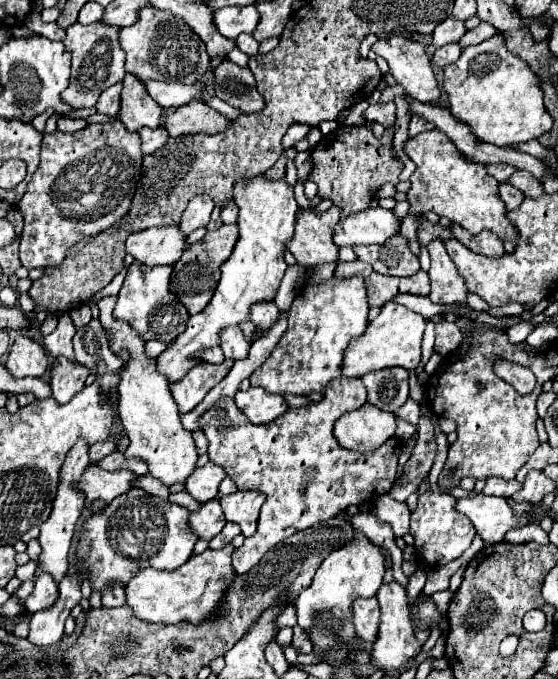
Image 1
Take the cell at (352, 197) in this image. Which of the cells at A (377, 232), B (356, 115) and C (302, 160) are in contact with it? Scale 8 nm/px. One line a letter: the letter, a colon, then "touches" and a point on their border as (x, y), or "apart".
A: touches (354, 212)
B: touches (352, 125)
C: touches (312, 163)

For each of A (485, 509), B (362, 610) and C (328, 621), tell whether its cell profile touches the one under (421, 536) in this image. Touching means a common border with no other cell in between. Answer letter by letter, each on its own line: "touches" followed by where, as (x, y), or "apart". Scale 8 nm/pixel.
A: touches (465, 516)
B: apart
C: apart

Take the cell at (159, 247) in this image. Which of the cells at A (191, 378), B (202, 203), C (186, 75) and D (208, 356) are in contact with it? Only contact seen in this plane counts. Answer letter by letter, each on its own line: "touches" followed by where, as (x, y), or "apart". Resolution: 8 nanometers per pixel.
A: apart
B: touches (181, 232)
C: apart
D: apart

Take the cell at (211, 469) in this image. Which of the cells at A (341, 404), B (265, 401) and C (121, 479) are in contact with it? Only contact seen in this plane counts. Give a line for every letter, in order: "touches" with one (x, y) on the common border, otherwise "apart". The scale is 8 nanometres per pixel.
A: touches (220, 466)
B: apart
C: apart

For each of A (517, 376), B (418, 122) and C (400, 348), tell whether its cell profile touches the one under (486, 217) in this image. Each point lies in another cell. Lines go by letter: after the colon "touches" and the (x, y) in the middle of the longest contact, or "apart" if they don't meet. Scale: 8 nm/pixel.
A: apart
B: touches (421, 132)
C: apart

